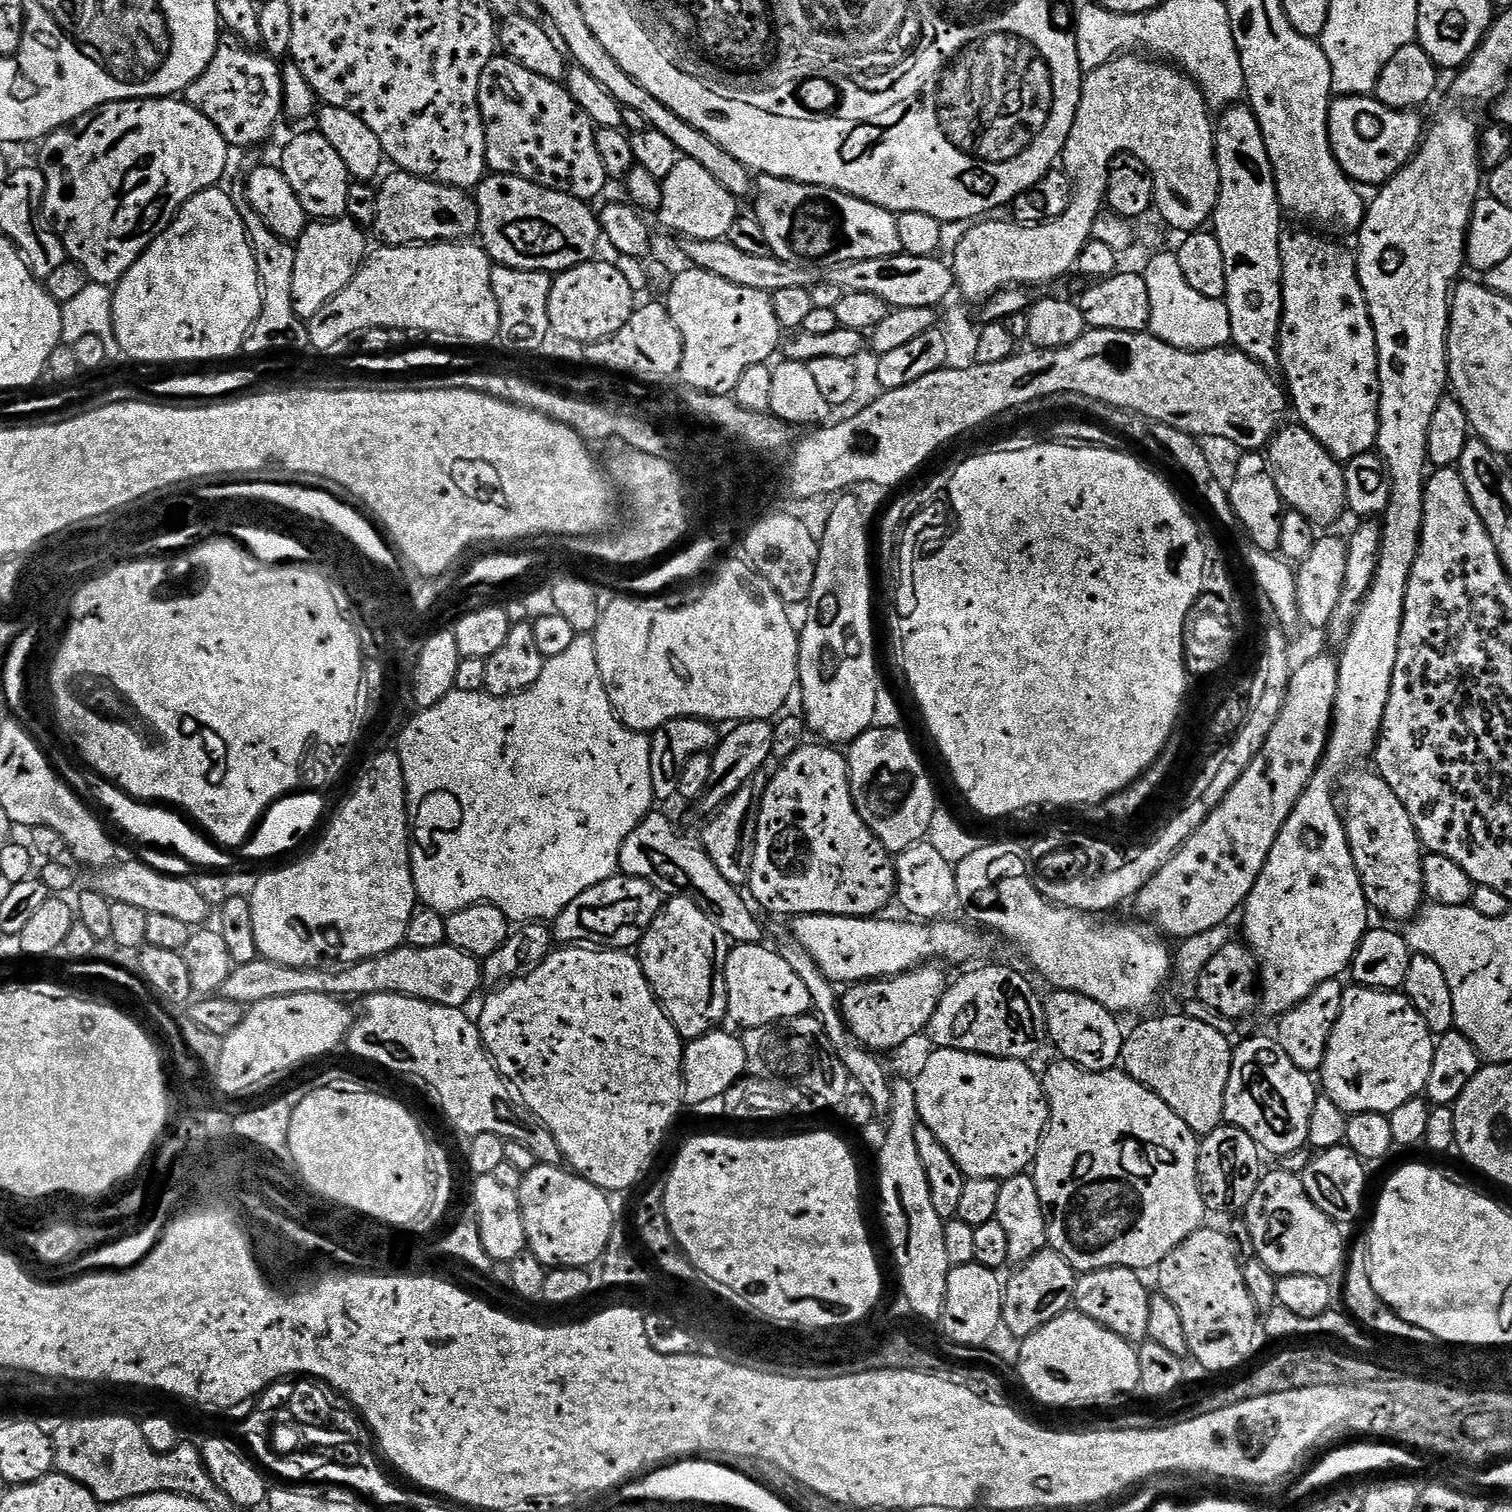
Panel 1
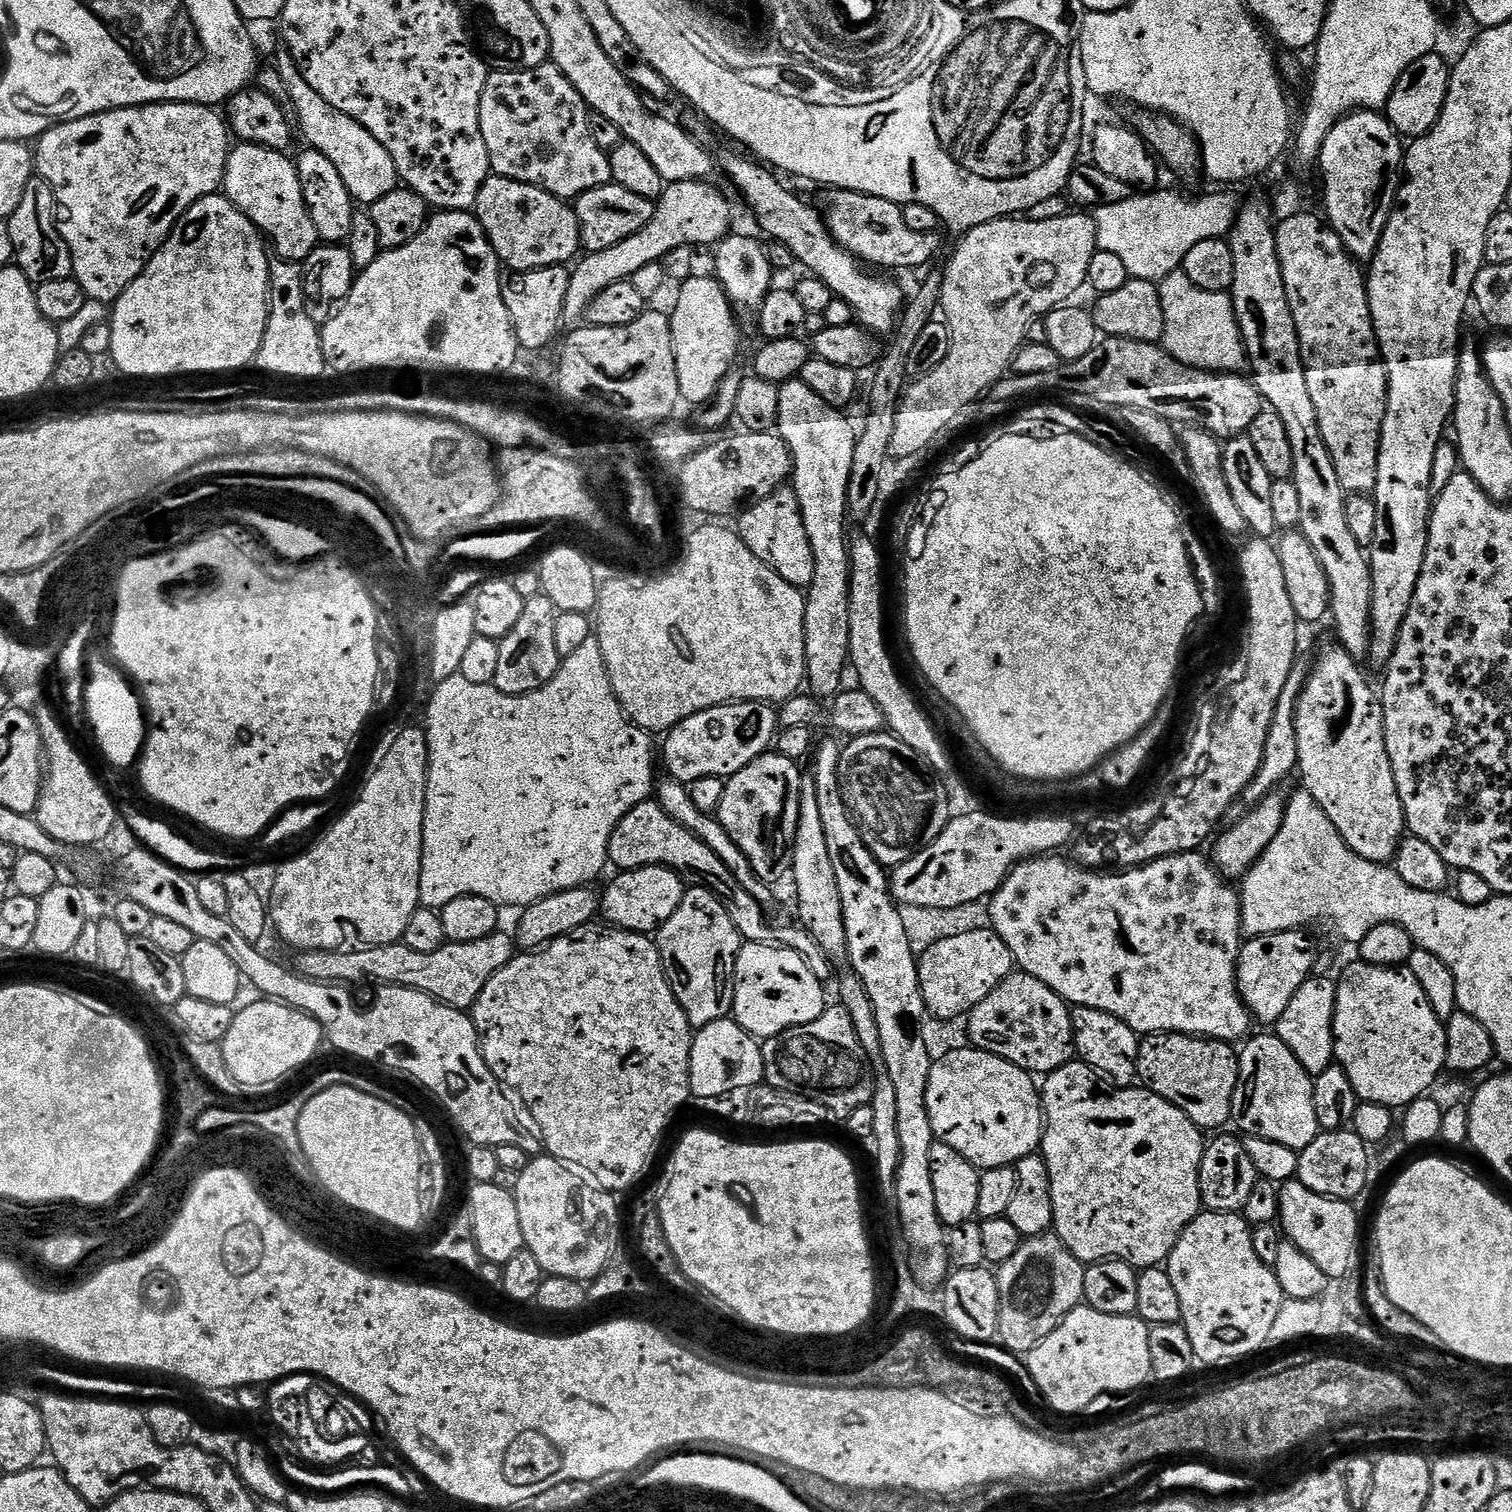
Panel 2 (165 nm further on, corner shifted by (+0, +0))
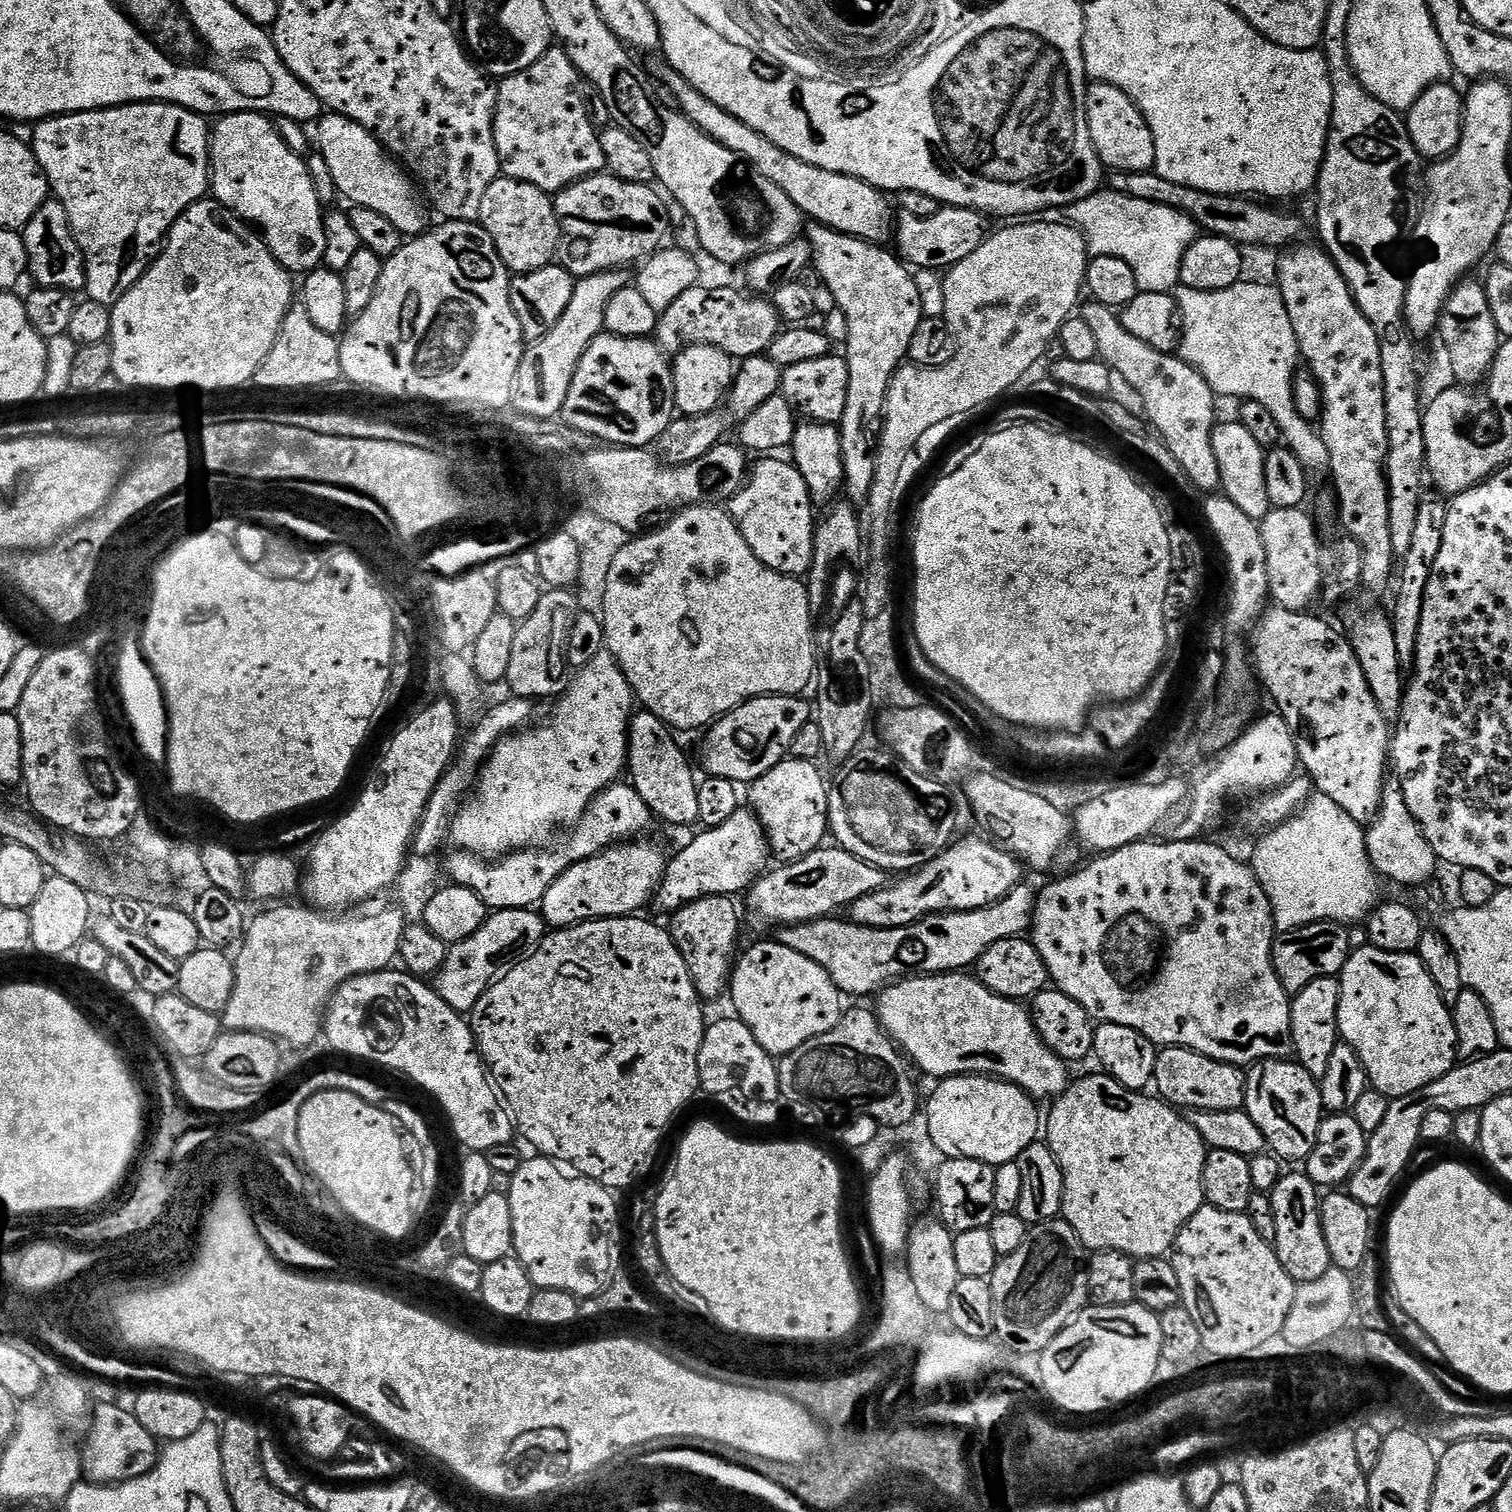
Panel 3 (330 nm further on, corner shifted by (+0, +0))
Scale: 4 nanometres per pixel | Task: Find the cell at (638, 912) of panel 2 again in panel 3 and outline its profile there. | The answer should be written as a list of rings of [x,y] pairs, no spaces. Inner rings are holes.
[[[740,807],[722,826],[700,830],[700,833],[677,854],[667,861],[664,877],[654,897],[655,907],[667,914],[674,914],[682,906],[704,896],[731,896],[736,892],[747,893],[769,867],[770,853],[764,827],[747,807]]]

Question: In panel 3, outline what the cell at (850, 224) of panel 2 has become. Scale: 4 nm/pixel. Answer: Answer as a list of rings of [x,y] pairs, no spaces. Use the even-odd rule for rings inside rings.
[[[942,206],[930,214],[930,218],[917,218],[915,214],[897,211],[894,216],[895,251],[913,269],[947,270],[982,246],[985,236],[990,232],[988,220],[985,213],[975,212],[972,208]]]

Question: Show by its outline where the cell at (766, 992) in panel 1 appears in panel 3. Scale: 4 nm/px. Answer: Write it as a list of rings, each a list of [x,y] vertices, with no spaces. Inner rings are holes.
[[[779,942],[756,944],[742,956],[735,961],[730,977],[735,1015],[771,1056],[790,1054],[810,1038],[818,1038],[818,1034],[826,1034],[838,1026],[842,994],[818,962],[810,962],[798,950],[790,950]]]

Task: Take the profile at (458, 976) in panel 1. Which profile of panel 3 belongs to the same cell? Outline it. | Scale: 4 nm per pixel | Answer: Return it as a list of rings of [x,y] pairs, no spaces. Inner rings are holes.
[[[502,908],[484,919],[484,924],[470,938],[451,945],[446,962],[436,972],[436,993],[452,1009],[461,1014],[471,1013],[482,994],[500,979],[509,966],[517,963],[544,941],[546,925],[539,911],[532,908]]]

